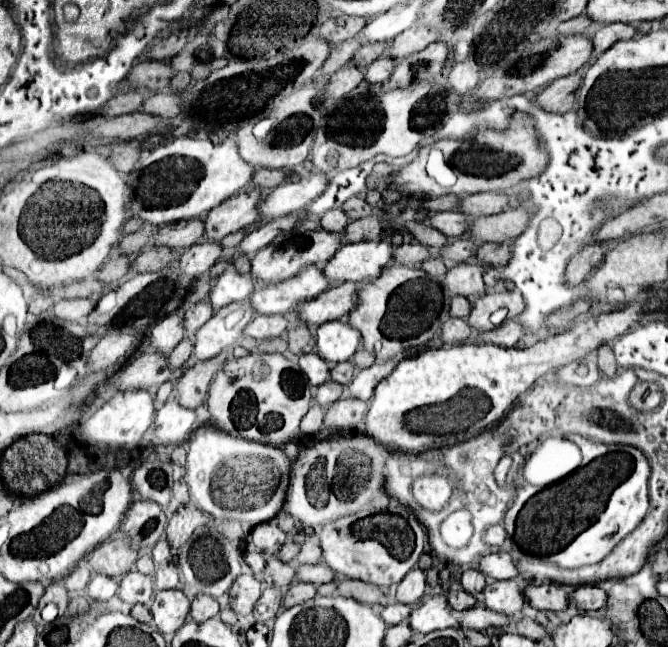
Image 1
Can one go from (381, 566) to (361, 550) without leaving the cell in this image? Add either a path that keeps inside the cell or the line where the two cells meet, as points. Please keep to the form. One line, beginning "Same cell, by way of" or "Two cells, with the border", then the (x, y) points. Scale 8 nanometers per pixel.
Same cell, by way of (373, 556)

